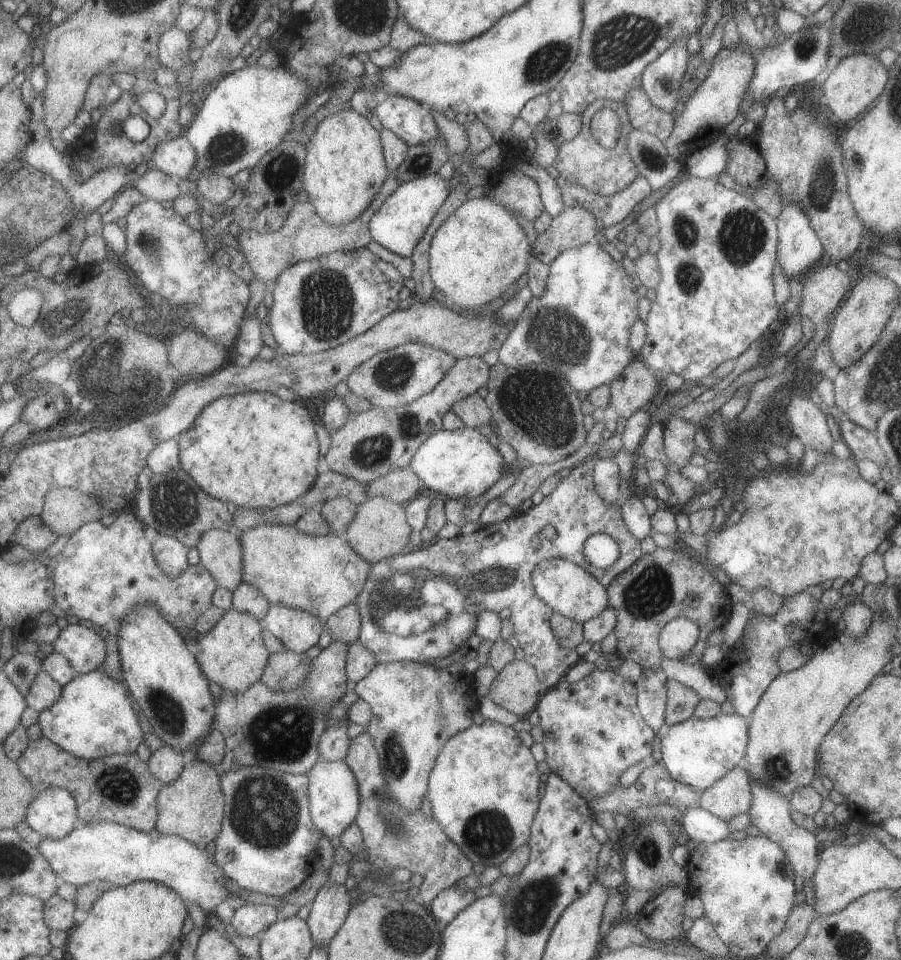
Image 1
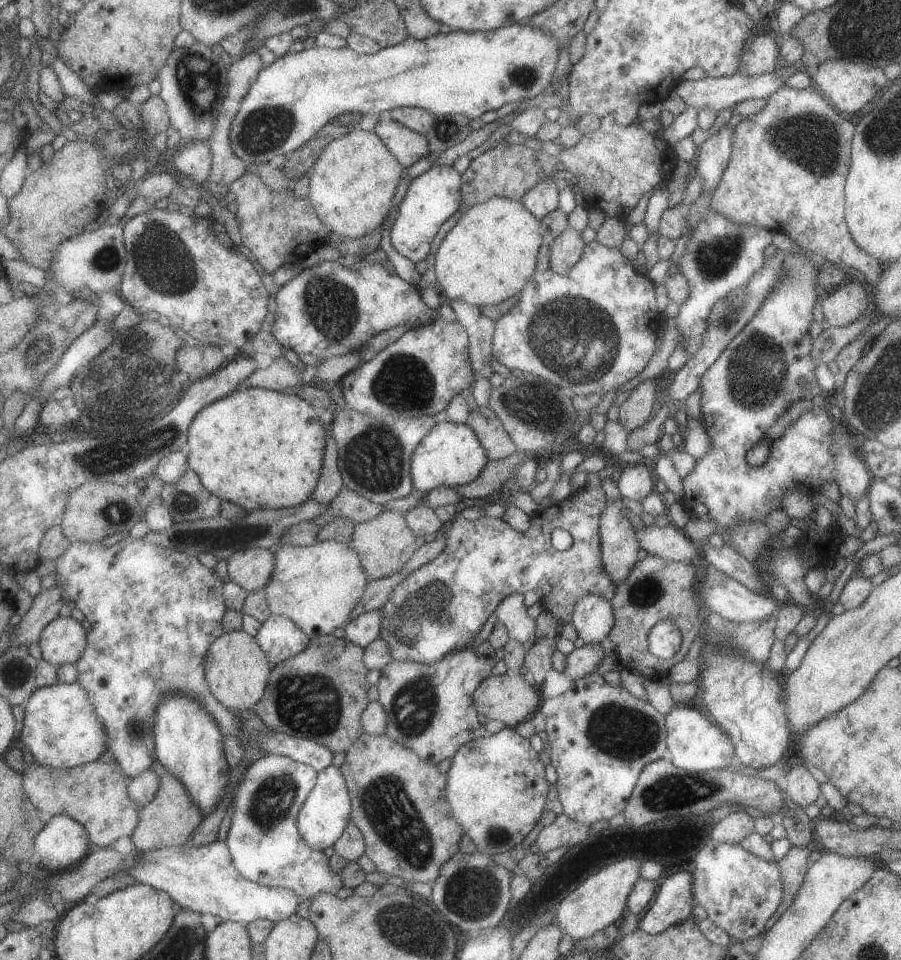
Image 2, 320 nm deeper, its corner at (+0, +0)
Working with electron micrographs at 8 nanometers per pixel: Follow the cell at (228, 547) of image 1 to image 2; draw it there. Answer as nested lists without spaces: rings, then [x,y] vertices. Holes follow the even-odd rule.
[[[257,546],[241,548],[226,561],[230,580],[250,593],[263,590],[274,567],[274,550]]]

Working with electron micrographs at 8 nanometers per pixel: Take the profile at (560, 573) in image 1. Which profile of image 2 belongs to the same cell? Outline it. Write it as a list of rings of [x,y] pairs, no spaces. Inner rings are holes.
[[[587,595],[576,600],[570,621],[585,645],[600,643],[614,625],[614,612],[608,600]]]

